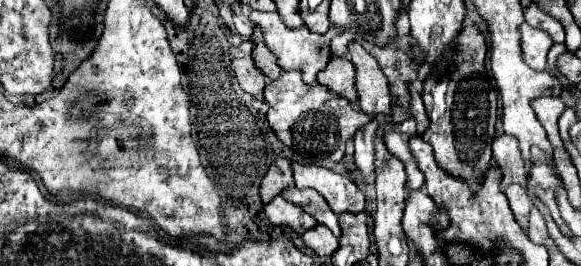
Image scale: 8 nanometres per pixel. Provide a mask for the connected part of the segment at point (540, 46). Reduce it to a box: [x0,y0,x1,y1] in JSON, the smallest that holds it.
[520,23,554,71]

